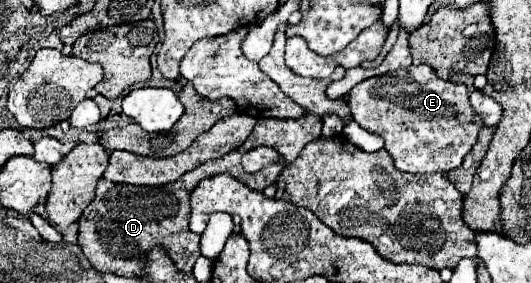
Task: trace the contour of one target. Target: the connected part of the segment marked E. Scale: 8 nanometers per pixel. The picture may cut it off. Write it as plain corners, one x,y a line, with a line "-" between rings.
425,64
367,78
351,88
347,102
357,124
385,138
385,150
401,172
433,174
459,168
481,130
481,118
469,104
469,90
441,80

